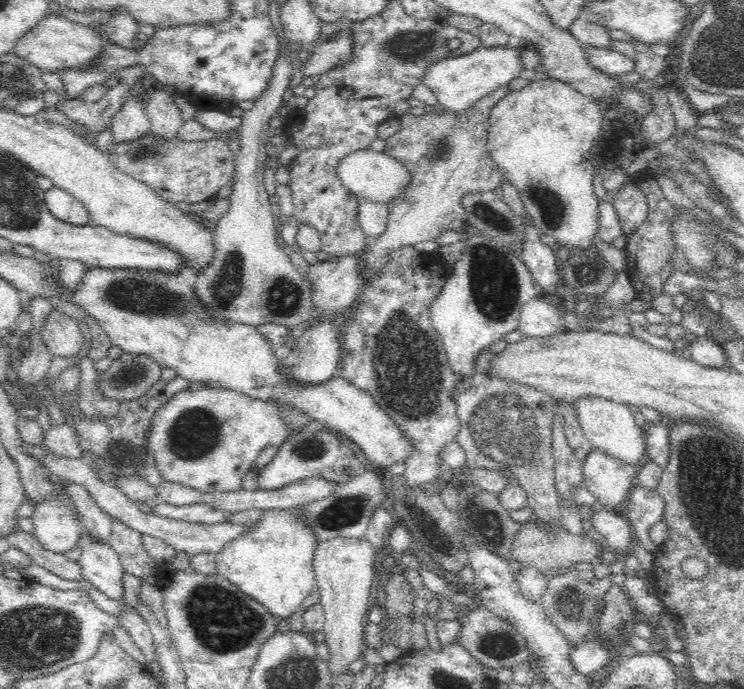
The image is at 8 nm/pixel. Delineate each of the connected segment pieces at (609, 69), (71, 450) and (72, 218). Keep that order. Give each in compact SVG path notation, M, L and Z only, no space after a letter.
M585 45L583 48L585 59L598 72L609 74L610 76L622 76L634 71L634 63L620 52L615 50L604 50Z
M72 424L52 425L44 432L42 444L48 446L52 454L68 458L82 457L84 447L87 446Z
M50 187L45 192L45 205L59 221L73 225L90 225L90 215L86 207L66 190Z

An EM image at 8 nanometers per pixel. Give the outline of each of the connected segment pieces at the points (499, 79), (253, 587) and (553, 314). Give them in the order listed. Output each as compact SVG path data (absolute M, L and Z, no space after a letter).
M515 42L496 48L481 46L470 54L442 59L429 66L424 73L423 83L434 93L441 108L448 112L464 112L472 108L478 100L508 85L522 70L520 53L515 49Z
M298 509L262 511L253 529L243 532L215 554L216 574L232 582L282 620L301 609L302 602L316 586L313 559L317 541Z
M539 297L522 308L517 330L527 338L547 338L564 333L563 326L558 309Z

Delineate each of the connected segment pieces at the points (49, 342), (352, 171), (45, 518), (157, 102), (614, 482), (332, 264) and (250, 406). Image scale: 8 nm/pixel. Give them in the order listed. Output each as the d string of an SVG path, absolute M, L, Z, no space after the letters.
M53 311L41 331L42 339L54 357L72 358L81 352L85 340L79 328L79 320Z
M366 148L352 152L350 156L342 158L336 166L336 174L342 184L358 199L377 202L378 204L390 204L394 198L398 198L404 188L410 184L410 170L398 159L392 158L384 151L375 151Z
M57 485L54 494L34 504L33 535L44 550L62 554L79 544L81 521L65 485Z
M153 86L150 90L150 99L146 103L146 111L150 119L151 129L150 133L154 137L172 138L180 130L183 122L182 112L180 108L174 103L174 96L168 95L164 90L157 90Z
M593 448L583 463L583 483L595 496L597 507L624 513L626 498L637 484L639 470Z
M277 233L277 241L281 249L289 255L297 272L305 278L306 282L309 282L312 290L313 306L317 310L317 314L321 314L323 318L328 319L343 309L348 309L365 290L367 282L365 282L365 274L363 274L363 260L360 259L360 253L335 259L322 257L319 262L310 266L305 263L302 254L297 251L296 247L284 242L280 233Z
M194 387L177 392L154 414L148 431L148 447L164 481L175 482L198 491L233 491L242 487L242 477L252 471L256 457L270 445L280 446L290 436L276 406L233 390Z

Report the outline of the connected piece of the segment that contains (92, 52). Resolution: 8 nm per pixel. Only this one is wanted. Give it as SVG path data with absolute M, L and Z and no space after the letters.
M48 14L15 42L12 52L32 66L36 66L41 72L59 73L62 70L86 68L85 66L104 50L106 42L108 41L102 34L98 34L90 25Z

